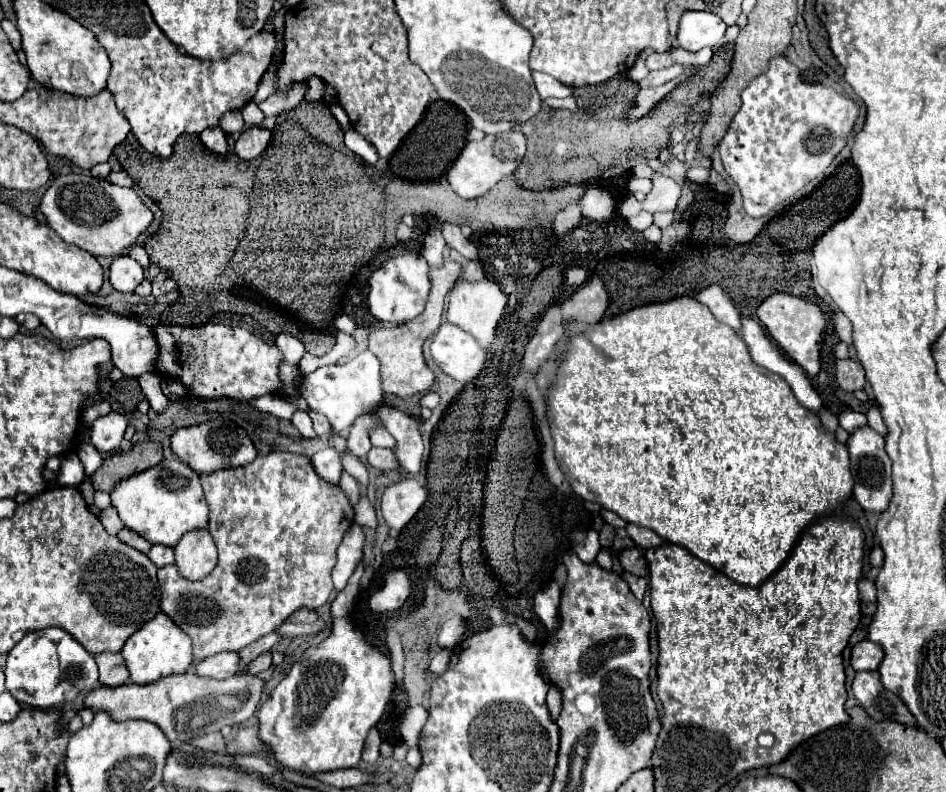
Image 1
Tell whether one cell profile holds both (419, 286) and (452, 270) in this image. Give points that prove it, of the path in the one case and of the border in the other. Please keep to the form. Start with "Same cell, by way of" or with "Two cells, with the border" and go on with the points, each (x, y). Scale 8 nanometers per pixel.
Two cells, with the border (383, 325), (392, 325), (409, 322), (410, 320), (414, 320), (414, 318), (417, 318), (424, 311), (431, 290), (429, 267)

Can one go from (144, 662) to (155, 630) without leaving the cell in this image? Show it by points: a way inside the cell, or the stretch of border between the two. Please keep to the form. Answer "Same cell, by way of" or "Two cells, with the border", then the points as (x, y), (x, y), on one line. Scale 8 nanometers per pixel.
Same cell, by way of (150, 648)

